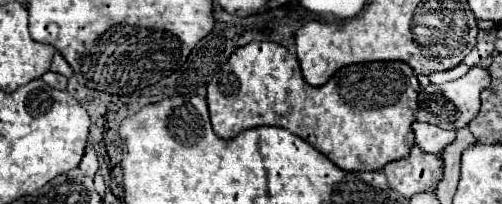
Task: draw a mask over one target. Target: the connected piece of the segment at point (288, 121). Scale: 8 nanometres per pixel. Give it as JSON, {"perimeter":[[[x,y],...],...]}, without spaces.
{"perimeter":[[[263,41],[249,43],[229,57],[207,85],[207,103],[213,129],[221,139],[233,139],[239,133],[261,125],[283,127],[305,139],[343,171],[379,171],[391,161],[407,157],[415,145],[411,123],[415,121],[417,93],[419,81],[415,71],[401,61],[349,65],[339,69],[323,87],[311,87],[301,75],[299,61],[285,47]]]}

